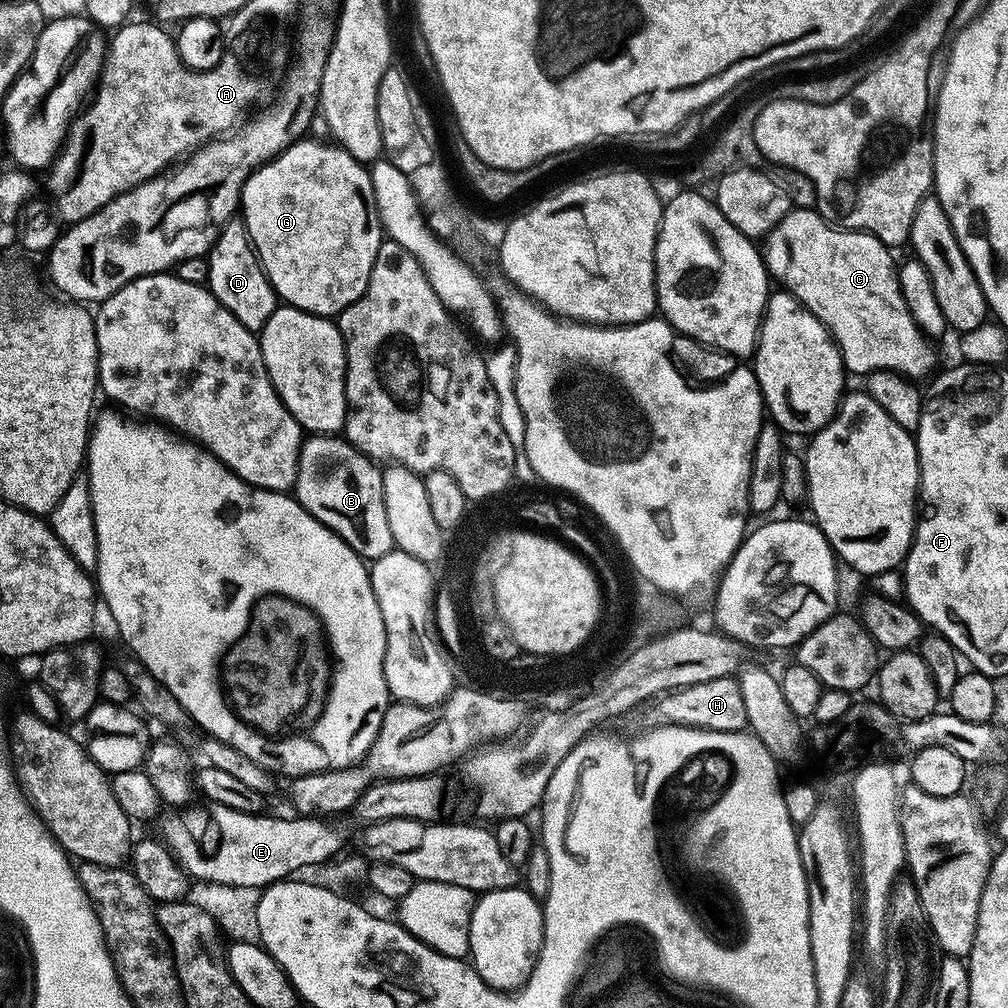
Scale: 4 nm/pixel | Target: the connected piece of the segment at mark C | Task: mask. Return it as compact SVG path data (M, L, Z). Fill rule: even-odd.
M812 206L789 210L782 222L768 233L766 243L768 245L763 245L762 255L769 273L775 279L777 276L784 283L781 285L826 325L832 339L840 347L840 356L849 373L896 372L900 376L917 378L931 377L937 371L936 348L932 345L935 343L925 335L918 322L914 322L906 306L906 298L902 298L898 264L892 261L888 253L891 252L889 245L869 232L829 224Z

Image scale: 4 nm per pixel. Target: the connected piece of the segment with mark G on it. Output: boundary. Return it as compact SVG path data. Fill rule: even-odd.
M301 138L296 143L289 144L283 152L278 153L277 156L273 156L271 160L265 161L255 172L248 175L248 181L244 183L244 188L240 192L239 211L242 213L242 219L248 231L252 249L256 251L256 256L260 260L262 270L266 274L270 286L275 290L277 297L287 307L306 310L315 316L336 318L339 317L341 312L346 310L346 306L350 306L354 302L358 302L358 298L362 298L362 294L370 282L370 270L374 270L374 258L378 258L378 246L382 239L380 211L376 208L371 171L361 161L355 160L339 144L335 142L319 144L316 140L308 139Z

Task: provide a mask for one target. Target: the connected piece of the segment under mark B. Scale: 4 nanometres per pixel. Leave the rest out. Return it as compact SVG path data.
M312 434L300 446L294 495L316 523L324 524L361 558L371 562L394 548L382 494L383 477L377 461L363 456L343 435Z

